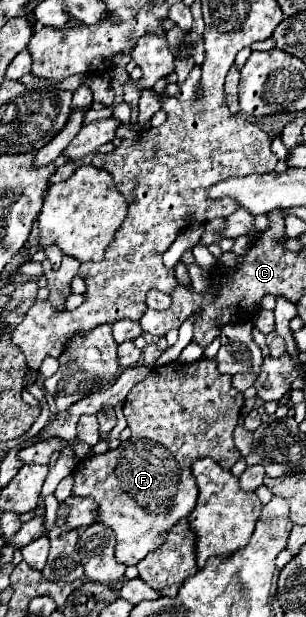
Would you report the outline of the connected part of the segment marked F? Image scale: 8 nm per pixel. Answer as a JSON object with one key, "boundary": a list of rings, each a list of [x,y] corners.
{"boundary":[[[201,358],[193,364],[171,362],[153,372],[131,392],[123,402],[123,414],[131,428],[131,438],[121,442],[115,450],[107,450],[99,456],[87,456],[79,460],[73,470],[73,496],[91,496],[97,502],[97,522],[111,528],[117,538],[115,558],[123,564],[137,564],[149,552],[163,542],[161,534],[169,532],[173,524],[187,518],[197,502],[197,486],[191,474],[191,464],[199,458],[215,458],[225,470],[229,470],[241,456],[233,444],[233,428],[243,406],[243,394],[233,388],[231,376],[219,374],[215,360]]]}

